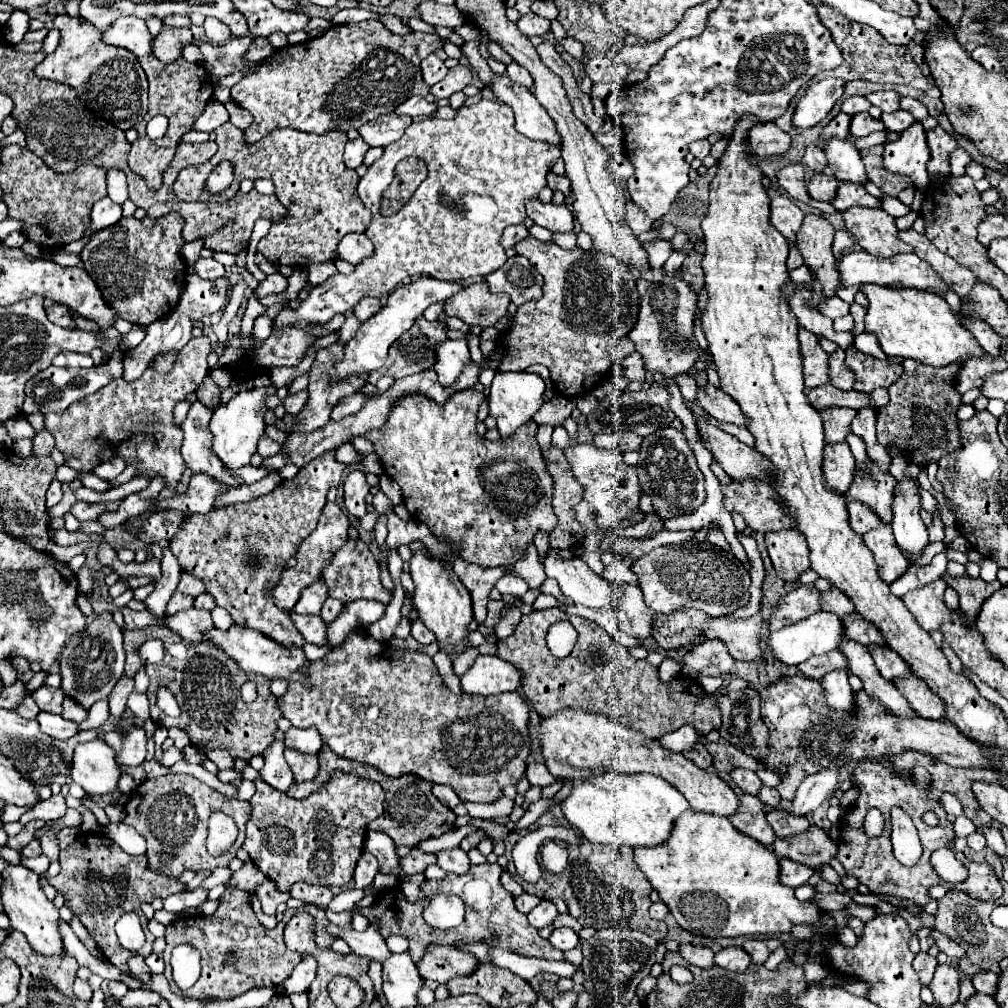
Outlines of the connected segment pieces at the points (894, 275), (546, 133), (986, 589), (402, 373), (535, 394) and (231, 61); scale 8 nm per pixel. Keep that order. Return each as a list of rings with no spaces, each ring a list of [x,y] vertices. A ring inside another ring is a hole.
[[[856,251],[856,253],[848,253],[838,261],[838,273],[840,273],[840,285],[860,285],[860,283],[876,283],[876,285],[890,285],[890,283],[904,283],[906,287],[914,287],[914,289],[926,289],[926,287],[934,287],[934,289],[950,289],[944,281],[940,281],[940,277],[932,271],[932,267],[928,263],[924,263],[922,259],[918,259],[914,253],[906,253],[906,255],[894,255],[888,259],[880,259],[874,257],[866,251]]]
[[[506,73],[494,75],[492,79],[492,93],[498,101],[512,107],[516,115],[516,129],[528,137],[546,141],[552,145],[562,145],[560,135],[554,129],[554,123],[546,109],[538,103],[538,99],[532,95],[530,89],[518,87],[518,83],[512,83]]]
[[[948,571],[942,575],[942,579],[946,581],[948,587],[956,589],[958,597],[960,597],[960,609],[962,609],[962,619],[964,623],[970,627],[978,617],[980,605],[984,603],[984,599],[988,599],[998,587],[1000,583],[986,583],[982,579],[970,579],[970,577],[952,577]]]
[[[418,317],[416,323],[394,341],[390,347],[386,365],[368,375],[370,383],[376,383],[382,375],[392,375],[396,379],[426,371],[436,361],[436,345],[446,339],[446,331],[438,321],[426,321]]]
[[[496,373],[490,395],[488,395],[488,407],[490,415],[496,417],[496,427],[502,437],[510,437],[520,425],[532,419],[532,415],[540,409],[544,395],[544,381],[540,375],[534,373]]]
[[[196,37],[192,39],[192,45],[196,45],[204,55],[204,69],[208,71],[213,81],[218,81],[248,65],[248,61],[242,55],[244,51],[248,51],[250,43],[252,43],[252,37],[232,39],[224,45],[210,45],[208,41],[196,39]]]

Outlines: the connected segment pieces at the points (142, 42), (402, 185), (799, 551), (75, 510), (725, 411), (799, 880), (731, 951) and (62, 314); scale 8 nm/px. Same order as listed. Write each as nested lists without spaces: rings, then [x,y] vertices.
[[[120,17],[116,19],[116,23],[112,23],[112,27],[108,27],[108,31],[102,33],[102,39],[108,45],[116,45],[132,51],[136,57],[146,57],[152,53],[152,47],[150,47],[152,35],[144,19]]]
[[[408,157],[400,161],[394,169],[394,181],[382,193],[380,213],[382,215],[396,213],[412,197],[412,193],[426,179],[426,175],[428,175],[426,163],[420,157]]]
[[[792,529],[772,531],[764,537],[776,575],[784,581],[798,581],[798,575],[810,567],[808,547],[800,533]]]
[[[78,501],[76,505],[72,505],[70,513],[78,519],[78,521],[96,521],[102,513],[106,511],[116,511],[118,509],[118,501],[114,503],[84,503],[84,501]]]
[[[706,383],[704,387],[698,387],[696,401],[708,415],[712,415],[718,421],[736,423],[736,425],[744,425],[748,421],[744,417],[744,413],[740,411],[738,403],[732,401],[724,391],[714,387],[712,383]]]
[[[780,859],[780,881],[788,887],[800,887],[814,875],[812,869],[798,865],[792,859]]]
[[[726,947],[714,955],[714,963],[728,971],[744,971],[750,965],[750,955],[742,947]]]
[[[54,303],[52,307],[46,308],[46,315],[54,325],[60,325],[60,327],[70,327],[74,329],[74,317],[72,317],[72,311],[64,305],[58,305]]]

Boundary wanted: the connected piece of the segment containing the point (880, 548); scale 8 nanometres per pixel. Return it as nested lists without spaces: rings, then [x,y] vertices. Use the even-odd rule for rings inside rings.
[[[880,525],[874,531],[862,535],[862,539],[864,539],[864,545],[874,555],[880,579],[884,579],[888,585],[896,581],[908,569],[910,563],[900,555],[900,549],[896,547],[896,541],[892,539],[890,525]]]

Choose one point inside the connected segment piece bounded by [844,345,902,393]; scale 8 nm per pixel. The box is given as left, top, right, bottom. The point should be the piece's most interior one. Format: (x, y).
(870, 373)

